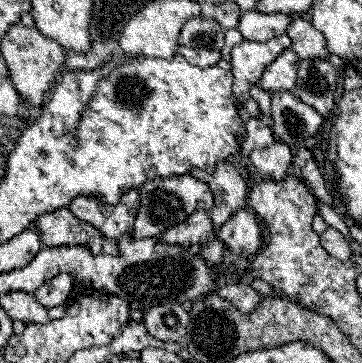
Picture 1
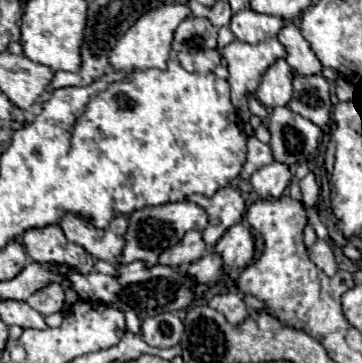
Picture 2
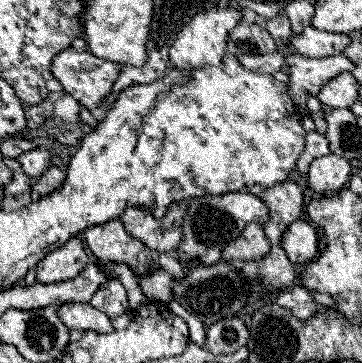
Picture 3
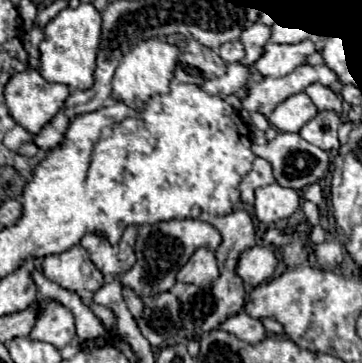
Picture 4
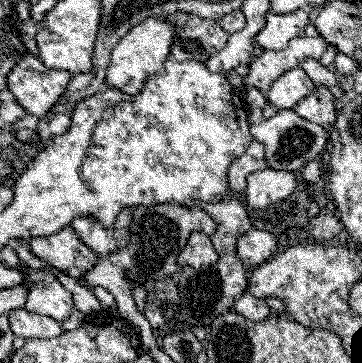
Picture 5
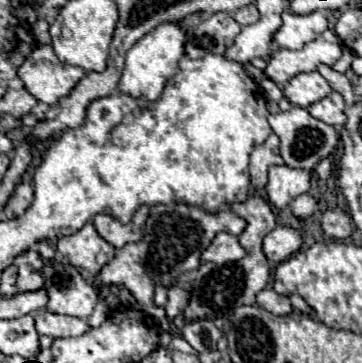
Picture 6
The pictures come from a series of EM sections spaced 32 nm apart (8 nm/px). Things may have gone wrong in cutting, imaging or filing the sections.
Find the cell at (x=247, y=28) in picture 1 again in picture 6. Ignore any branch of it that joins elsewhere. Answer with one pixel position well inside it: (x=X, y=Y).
(x=296, y=30)

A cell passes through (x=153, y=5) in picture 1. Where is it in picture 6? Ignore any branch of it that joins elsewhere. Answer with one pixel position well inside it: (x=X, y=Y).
(x=154, y=60)

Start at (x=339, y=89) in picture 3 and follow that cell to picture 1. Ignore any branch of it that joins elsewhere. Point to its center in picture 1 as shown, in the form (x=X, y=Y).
(x=281, y=75)

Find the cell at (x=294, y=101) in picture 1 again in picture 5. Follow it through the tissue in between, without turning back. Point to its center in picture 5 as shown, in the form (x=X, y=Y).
(x=294, y=142)

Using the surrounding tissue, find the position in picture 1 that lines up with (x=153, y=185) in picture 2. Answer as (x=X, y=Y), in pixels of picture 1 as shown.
(x=160, y=160)

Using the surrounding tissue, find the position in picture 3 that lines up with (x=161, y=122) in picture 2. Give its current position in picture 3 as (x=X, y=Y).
(x=220, y=117)

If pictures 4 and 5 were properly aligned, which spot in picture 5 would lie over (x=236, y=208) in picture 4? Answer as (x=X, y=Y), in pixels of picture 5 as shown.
(x=226, y=194)

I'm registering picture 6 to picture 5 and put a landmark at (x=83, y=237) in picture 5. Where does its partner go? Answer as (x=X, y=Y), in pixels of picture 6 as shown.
(x=103, y=232)

